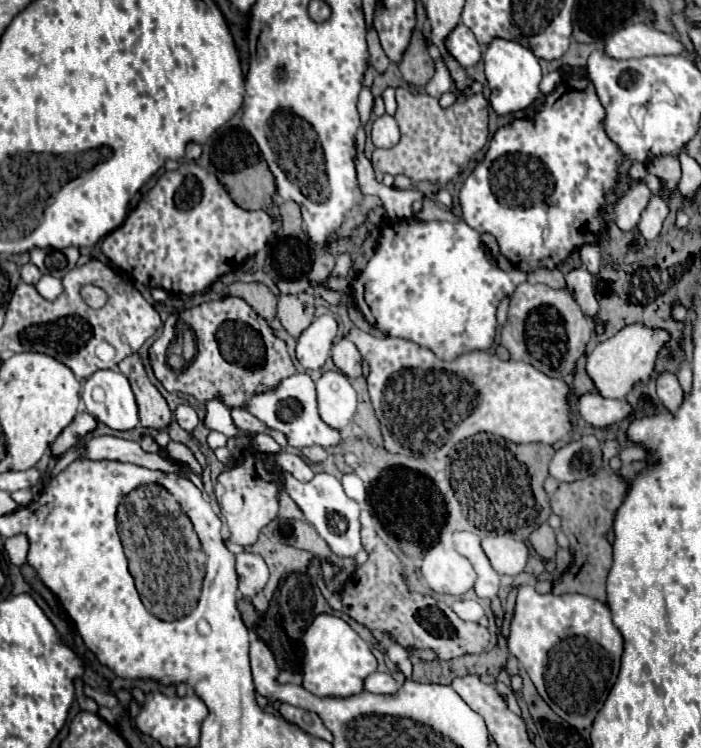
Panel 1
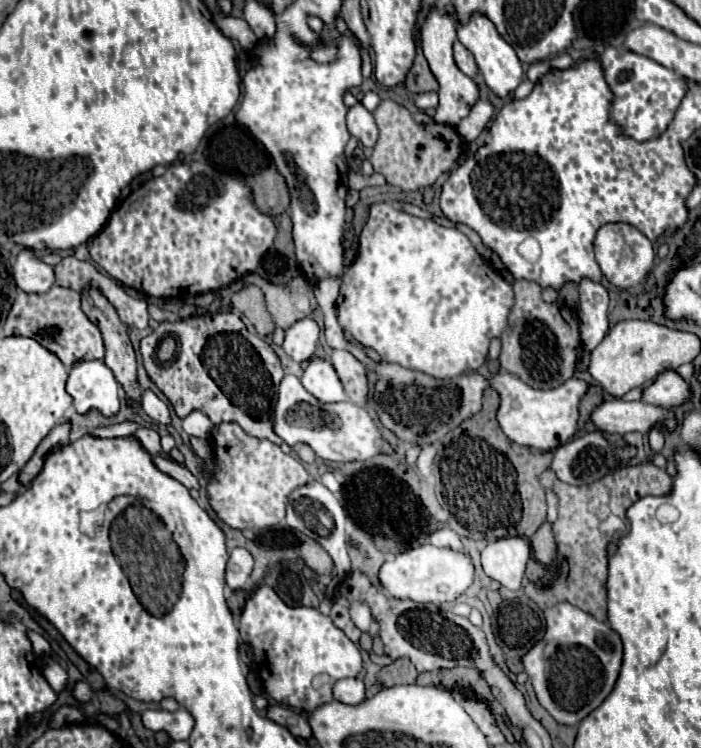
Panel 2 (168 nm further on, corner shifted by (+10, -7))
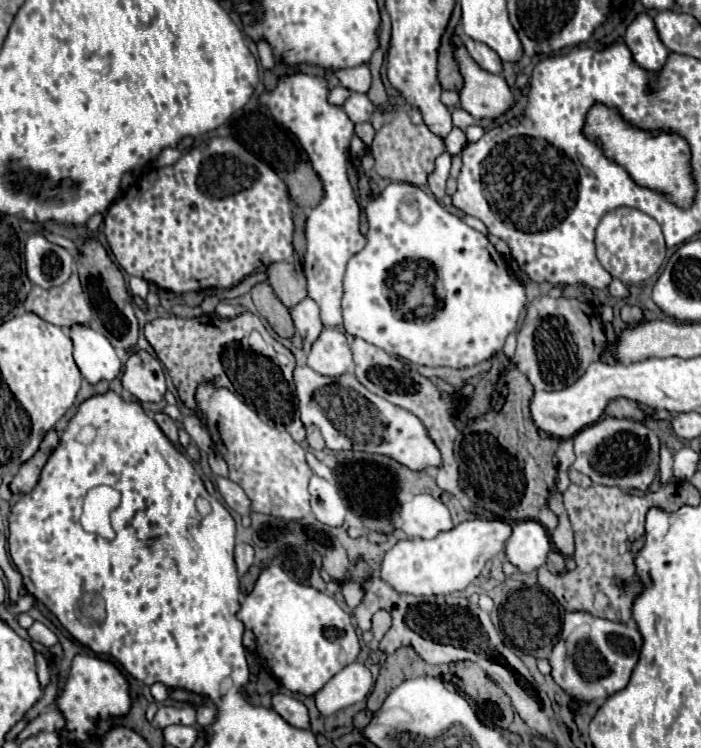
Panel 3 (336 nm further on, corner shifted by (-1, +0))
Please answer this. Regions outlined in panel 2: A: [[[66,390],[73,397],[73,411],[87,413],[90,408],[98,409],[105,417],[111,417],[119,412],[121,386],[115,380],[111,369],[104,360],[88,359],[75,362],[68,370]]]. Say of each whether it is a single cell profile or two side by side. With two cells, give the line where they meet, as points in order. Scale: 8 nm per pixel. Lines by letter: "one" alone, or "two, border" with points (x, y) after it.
A: one

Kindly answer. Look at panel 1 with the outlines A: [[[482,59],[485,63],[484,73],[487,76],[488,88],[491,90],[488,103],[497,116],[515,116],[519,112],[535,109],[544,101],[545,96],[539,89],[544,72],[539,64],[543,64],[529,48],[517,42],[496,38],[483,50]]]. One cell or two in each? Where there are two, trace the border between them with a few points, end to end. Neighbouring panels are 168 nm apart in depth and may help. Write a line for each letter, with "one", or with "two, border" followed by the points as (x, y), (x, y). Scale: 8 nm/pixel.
A: one

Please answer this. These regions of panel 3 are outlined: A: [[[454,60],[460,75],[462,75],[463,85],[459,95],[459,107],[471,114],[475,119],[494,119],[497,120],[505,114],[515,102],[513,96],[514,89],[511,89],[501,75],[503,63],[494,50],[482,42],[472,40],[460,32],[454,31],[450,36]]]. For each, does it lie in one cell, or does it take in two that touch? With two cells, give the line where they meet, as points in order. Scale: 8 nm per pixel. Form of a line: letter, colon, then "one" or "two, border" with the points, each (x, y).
A: two, border (461, 34), (460, 37), (467, 53), (482, 68), (494, 73), (500, 73)

